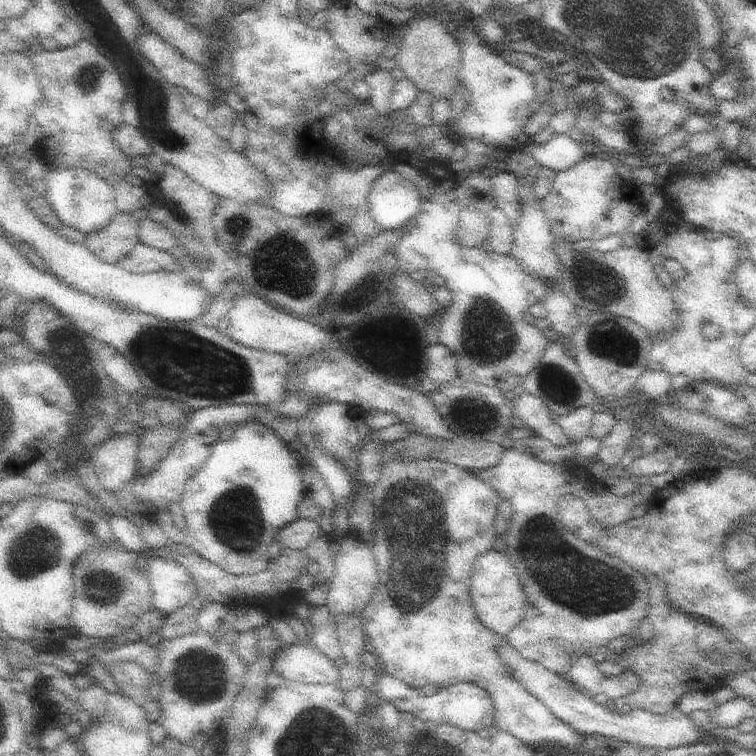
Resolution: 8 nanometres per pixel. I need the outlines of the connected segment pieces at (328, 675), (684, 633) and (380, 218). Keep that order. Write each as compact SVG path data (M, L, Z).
M313 642L280 649L272 666L282 678L296 683L332 684L338 687L340 682L339 668Z
M650 580L650 596L654 600L649 602L647 620L653 628L653 639L626 648L617 657L609 657L599 664L605 676L616 677L632 672L632 676L640 680L640 687L626 698L630 709L668 715L679 706L686 692L714 692L724 685L729 675L748 671L754 665L745 651L719 627L670 606L664 596L662 580Z
M387 170L372 184L368 200L372 218L382 231L407 227L421 212L419 189L392 170Z

